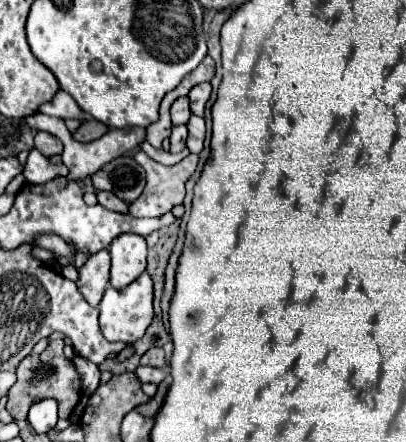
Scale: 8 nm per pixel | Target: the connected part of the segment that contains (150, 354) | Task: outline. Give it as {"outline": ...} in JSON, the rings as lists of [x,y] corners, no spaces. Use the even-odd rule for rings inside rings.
{"outline":[[[159,346],[149,348],[141,356],[141,364],[149,364],[149,366],[155,366],[155,368],[163,368],[165,366],[165,352],[163,352],[163,348],[159,348]]]}

